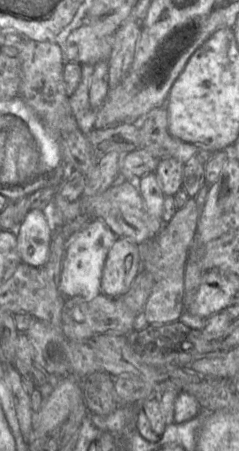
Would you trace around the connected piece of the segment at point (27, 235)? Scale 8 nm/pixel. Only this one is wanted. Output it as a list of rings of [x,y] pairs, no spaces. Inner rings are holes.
[[[30,210],[16,229],[17,251],[22,263],[44,267],[50,252],[52,230],[43,210]]]

